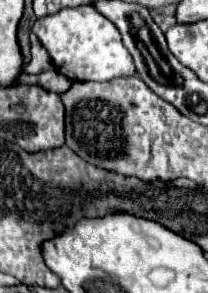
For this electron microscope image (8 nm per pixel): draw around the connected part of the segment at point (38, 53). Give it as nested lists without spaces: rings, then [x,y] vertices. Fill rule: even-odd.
[[[31,33],[31,61],[25,65],[25,73],[43,73],[51,67],[53,67],[53,63],[51,63],[51,57],[49,57],[47,49]]]

